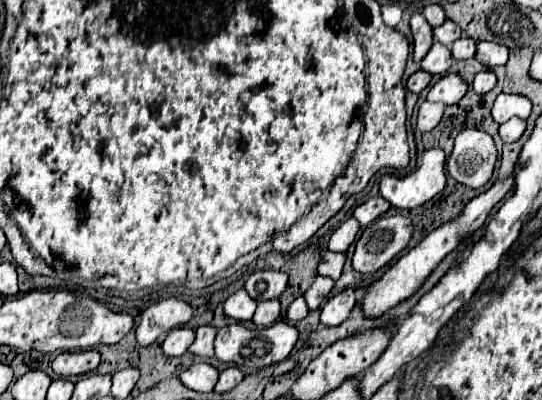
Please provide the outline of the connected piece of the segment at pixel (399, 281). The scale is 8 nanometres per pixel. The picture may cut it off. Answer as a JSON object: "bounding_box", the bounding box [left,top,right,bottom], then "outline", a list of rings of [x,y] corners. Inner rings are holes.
{"bounding_box":[356,175,514,319],"outline":[[[510,175],[510,177],[502,179],[502,181],[496,181],[488,191],[484,191],[484,193],[480,193],[478,197],[472,199],[472,201],[464,207],[464,211],[462,211],[462,215],[460,215],[458,219],[454,219],[454,221],[450,221],[450,223],[444,223],[444,225],[438,227],[436,231],[428,233],[414,249],[410,249],[408,253],[404,253],[378,281],[374,281],[372,285],[364,287],[364,289],[362,289],[362,295],[356,299],[356,303],[358,303],[360,309],[362,309],[362,315],[368,317],[368,319],[378,319],[378,317],[382,317],[386,311],[390,311],[392,307],[396,307],[398,303],[402,303],[404,299],[410,299],[410,297],[426,283],[426,279],[432,275],[432,271],[438,267],[438,263],[440,263],[450,251],[454,251],[454,249],[458,247],[460,239],[462,239],[464,235],[468,235],[468,233],[472,233],[472,231],[476,231],[476,229],[480,229],[480,227],[484,225],[488,213],[494,209],[496,203],[500,203],[500,201],[508,195],[508,191],[512,189],[512,185],[514,185],[514,175]]]}

